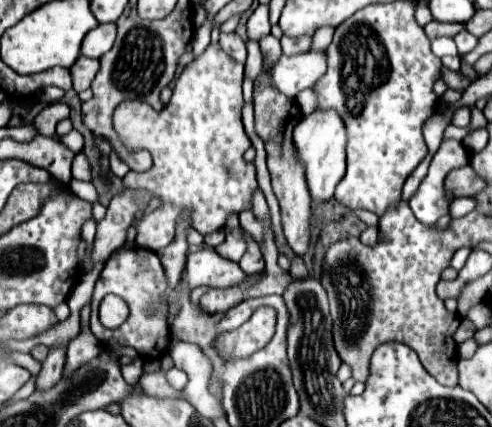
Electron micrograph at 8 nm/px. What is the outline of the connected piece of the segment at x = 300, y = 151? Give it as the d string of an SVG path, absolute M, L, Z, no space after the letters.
M314 111L300 119L300 123L294 127L294 147L296 157L304 167L308 191L312 197L312 203L320 205L334 197L334 189L344 177L346 171L346 129L342 119L336 115L336 111Z

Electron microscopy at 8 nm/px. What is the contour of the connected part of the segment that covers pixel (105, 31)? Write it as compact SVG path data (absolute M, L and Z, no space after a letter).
M114 23L98 25L96 29L88 31L88 35L84 37L82 55L90 57L90 59L100 59L104 53L110 51L110 47L114 45L114 39L116 39L116 25Z

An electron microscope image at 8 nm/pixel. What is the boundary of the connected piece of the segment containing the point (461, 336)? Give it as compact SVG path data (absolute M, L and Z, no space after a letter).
M462 319L462 323L460 323L458 331L454 333L454 339L456 339L456 343L462 343L462 341L470 339L470 337L474 335L474 331L476 331L476 327L474 327L474 325L472 325L468 319Z

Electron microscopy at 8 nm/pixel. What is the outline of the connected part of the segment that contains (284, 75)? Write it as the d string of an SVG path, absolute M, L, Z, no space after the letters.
M306 51L292 57L282 55L270 71L270 85L293 100L302 89L312 87L324 75L324 71L326 53Z

